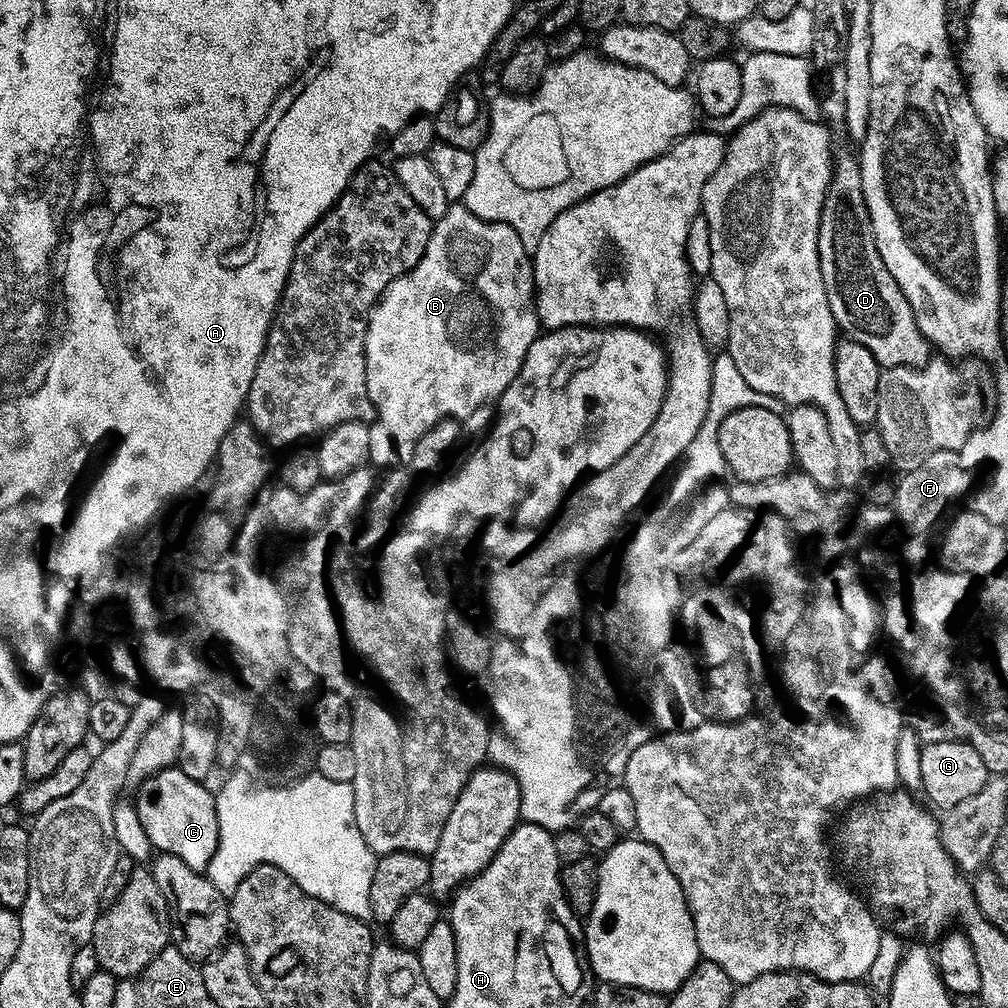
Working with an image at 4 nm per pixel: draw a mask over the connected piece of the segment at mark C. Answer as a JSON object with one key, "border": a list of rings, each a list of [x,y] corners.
{"border":[[[178,766],[163,768],[149,780],[138,785],[134,805],[142,827],[149,836],[153,849],[177,855],[188,867],[207,869],[210,858],[218,846],[218,814],[216,797],[204,789],[201,781],[182,774]]]}

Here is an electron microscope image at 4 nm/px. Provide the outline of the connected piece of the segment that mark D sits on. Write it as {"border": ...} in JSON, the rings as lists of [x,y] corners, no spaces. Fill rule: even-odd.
{"border":[[[855,155],[844,156],[841,160],[839,157],[835,165],[832,181],[824,199],[824,209],[820,215],[818,248],[822,282],[826,286],[826,298],[830,302],[830,310],[836,319],[837,329],[846,334],[847,339],[865,344],[870,354],[874,354],[874,358],[880,363],[881,369],[920,368],[927,364],[930,359],[928,340],[922,334],[922,330],[918,330],[914,310],[910,310],[910,302],[906,302],[906,294],[902,294],[902,286],[894,282],[894,274],[886,270],[886,262],[882,262],[882,254],[878,254],[878,246],[870,222],[870,210],[862,194],[860,161]]]}

